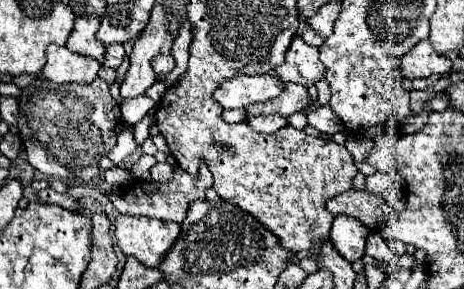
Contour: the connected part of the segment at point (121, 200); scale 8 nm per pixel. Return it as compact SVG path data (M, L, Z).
M176 168L174 170L174 180L170 182L152 182L152 180L136 180L130 184L130 188L112 188L106 192L108 200L114 204L114 208L120 214L130 214L130 216L152 216L152 218L160 218L160 220L174 220L178 224L182 224L182 220L186 218L186 212L190 208L190 204L194 200L202 200L206 198L204 192L212 186L212 174L208 172L208 168L200 168L198 178L194 180L194 176L190 176L188 172Z

